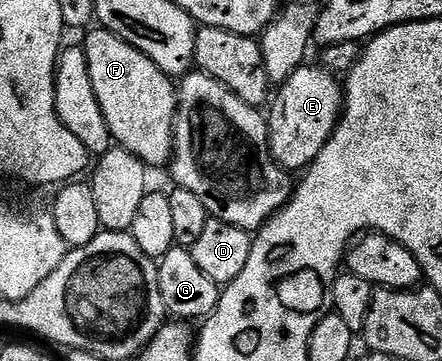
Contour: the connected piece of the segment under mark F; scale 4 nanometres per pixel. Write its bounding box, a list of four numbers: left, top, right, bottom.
[84,26,177,169]

